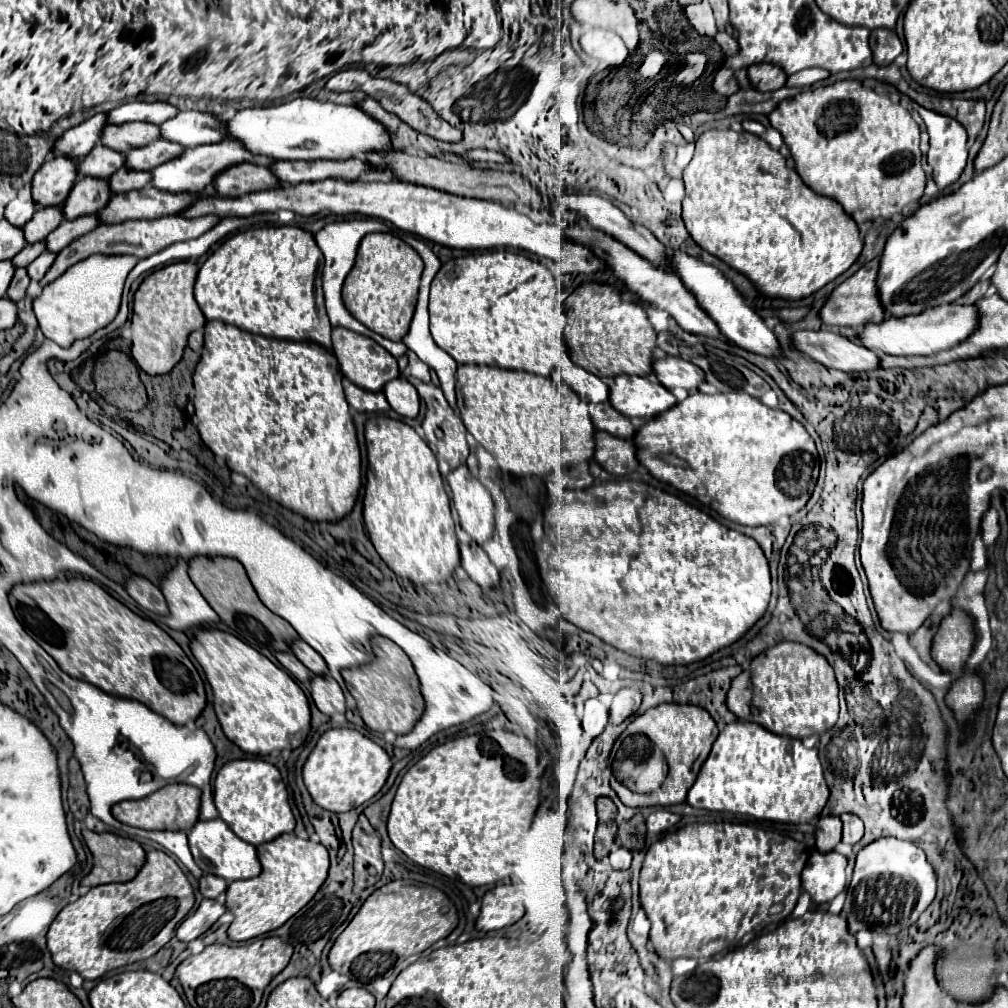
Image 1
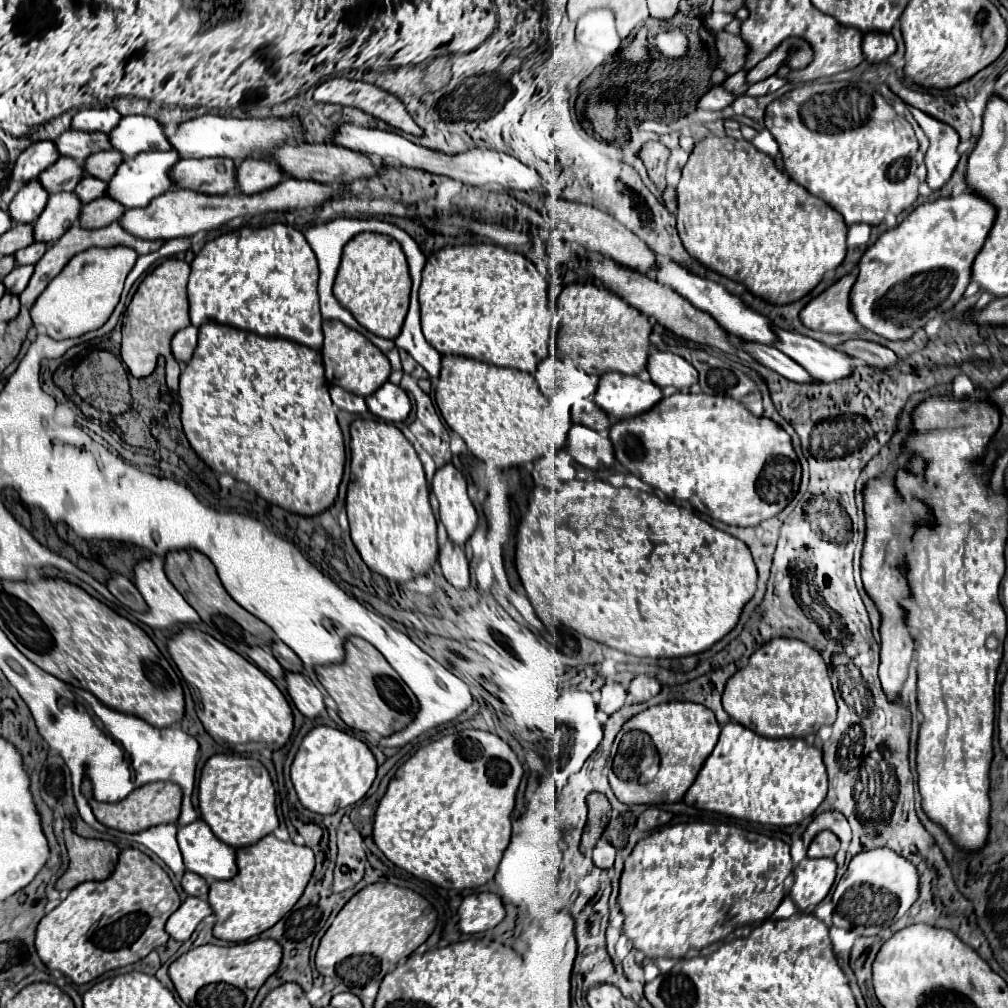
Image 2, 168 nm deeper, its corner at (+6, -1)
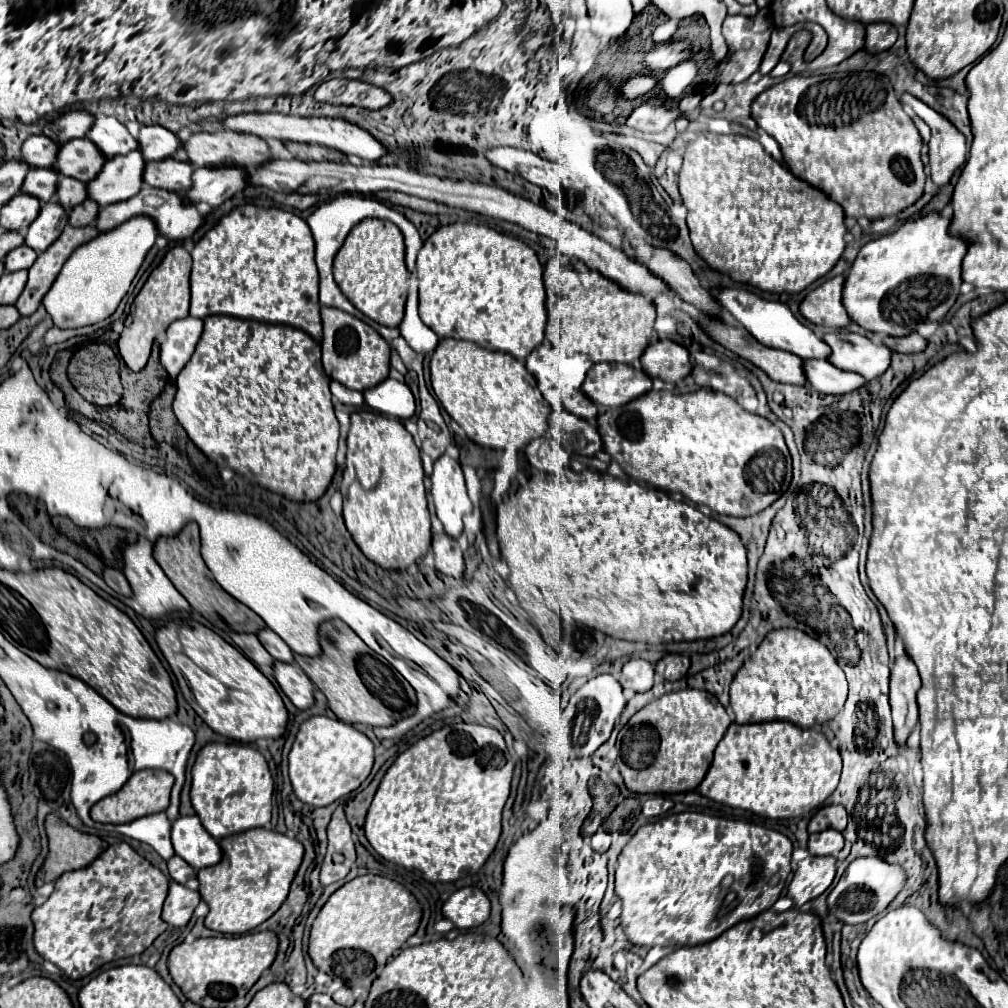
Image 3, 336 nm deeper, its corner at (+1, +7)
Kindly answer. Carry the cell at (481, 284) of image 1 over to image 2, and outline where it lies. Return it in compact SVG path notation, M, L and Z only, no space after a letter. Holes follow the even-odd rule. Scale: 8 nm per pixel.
M462 244L434 252L422 272L420 310L424 338L440 354L456 354L486 364L534 372L538 362L552 354L550 326L552 308L548 298L548 282L536 266L518 252L510 252L494 244Z

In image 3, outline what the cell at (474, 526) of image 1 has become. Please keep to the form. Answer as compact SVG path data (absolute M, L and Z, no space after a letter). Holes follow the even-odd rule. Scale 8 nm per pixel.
M443 454L433 464L431 494L435 500L435 514L451 538L459 538L463 532L463 516L473 510L467 496L465 478L461 466L451 456Z

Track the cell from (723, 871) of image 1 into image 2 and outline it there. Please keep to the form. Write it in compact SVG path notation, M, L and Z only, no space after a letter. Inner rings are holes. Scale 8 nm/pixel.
M689 821L660 828L658 832L642 838L624 864L624 872L620 878L620 894L618 894L618 904L624 914L624 934L628 936L632 946L636 950L644 952L648 958L676 958L676 960L680 960L688 952L698 952L714 942L726 940L734 930L738 930L742 926L752 926L752 924L760 924L760 922L768 920L774 914L774 910L780 906L780 902L784 900L784 894L786 894L784 880L790 872L792 872L790 846L778 838L770 838L770 836L764 836L764 834L758 834L752 830L742 830L738 826L703 821Z

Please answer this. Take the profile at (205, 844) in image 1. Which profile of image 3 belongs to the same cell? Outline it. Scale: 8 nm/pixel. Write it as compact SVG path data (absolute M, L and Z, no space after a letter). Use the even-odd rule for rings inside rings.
M179 816L171 826L171 842L177 856L181 856L191 868L201 870L221 860L219 842L203 830L199 818Z

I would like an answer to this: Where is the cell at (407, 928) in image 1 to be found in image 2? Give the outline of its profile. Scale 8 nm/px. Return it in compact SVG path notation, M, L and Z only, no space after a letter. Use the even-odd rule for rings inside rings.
M388 882L370 884L350 898L322 936L316 968L322 976L340 976L354 994L362 996L368 984L380 986L382 978L398 964L398 958L408 958L424 944L434 932L436 922L434 906L418 892Z

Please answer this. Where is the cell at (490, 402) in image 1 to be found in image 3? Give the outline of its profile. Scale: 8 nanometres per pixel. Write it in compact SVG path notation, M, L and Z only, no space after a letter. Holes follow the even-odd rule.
M441 338L435 352L431 354L431 386L445 412L465 430L465 434L479 446L507 450L525 448L531 440L543 436L549 426L551 406L537 388L535 378L527 372L525 364L505 352L491 352L467 340Z

